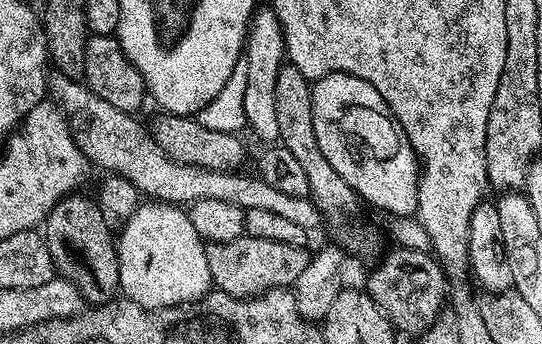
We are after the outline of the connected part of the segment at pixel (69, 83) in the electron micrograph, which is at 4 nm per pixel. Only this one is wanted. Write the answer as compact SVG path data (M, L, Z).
M58 71L48 72L47 97L66 119L75 136L76 147L87 157L92 166L107 169L108 174L129 179L139 188L140 194L149 196L159 203L190 203L201 199L221 199L241 207L244 211L270 211L281 215L292 223L297 223L308 238L315 239L319 228L325 224L323 212L315 206L310 197L293 199L293 195L284 195L269 187L257 175L246 177L243 171L224 171L221 169L198 169L195 165L183 165L174 161L165 151L157 147L152 138L135 122L136 118L125 111L117 111L110 103L105 103L93 90L84 88L79 93L80 82L74 77L66 77Z

